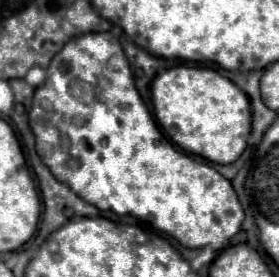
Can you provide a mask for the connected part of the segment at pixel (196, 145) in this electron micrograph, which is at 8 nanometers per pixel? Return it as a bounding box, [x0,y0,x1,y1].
[153,67,251,165]

